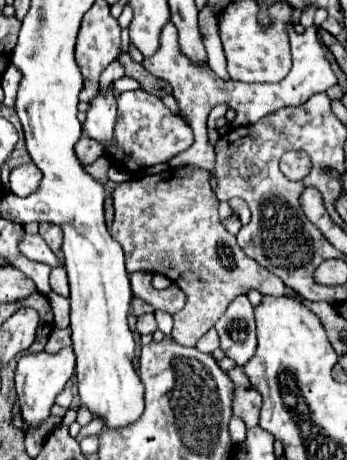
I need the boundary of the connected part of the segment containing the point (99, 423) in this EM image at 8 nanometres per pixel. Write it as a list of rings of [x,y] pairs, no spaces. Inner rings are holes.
[[[95,417],[88,425],[81,428],[80,432],[76,436],[76,440],[80,442],[84,438],[92,435],[99,435],[102,431],[104,422],[99,417]]]

